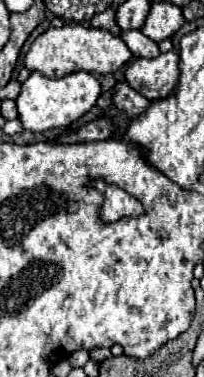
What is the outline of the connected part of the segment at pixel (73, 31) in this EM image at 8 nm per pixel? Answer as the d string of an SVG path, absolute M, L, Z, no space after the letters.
M65 24L61 28L49 28L39 38L35 38L25 56L25 66L31 72L43 72L51 78L61 78L79 70L93 74L111 74L119 70L125 62L129 62L131 56L133 54L129 52L127 44L109 30L85 28L81 24Z

